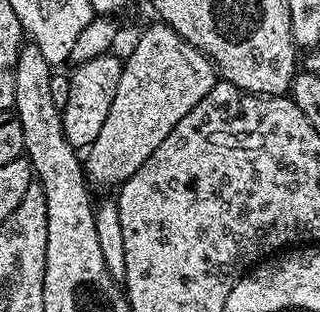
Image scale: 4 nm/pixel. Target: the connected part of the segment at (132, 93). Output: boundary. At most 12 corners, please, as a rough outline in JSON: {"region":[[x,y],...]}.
{"region":[[161,22],[125,57],[85,153],[121,186],[215,83],[213,62]]}

